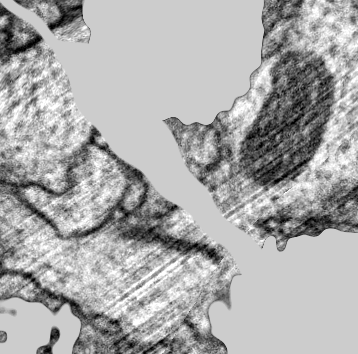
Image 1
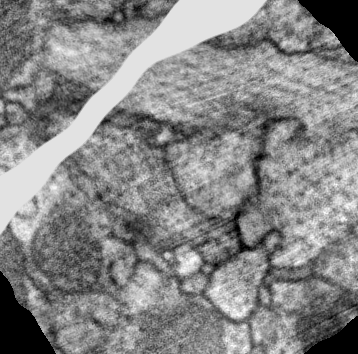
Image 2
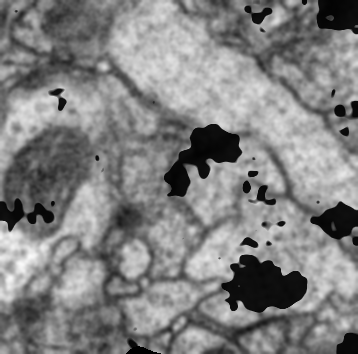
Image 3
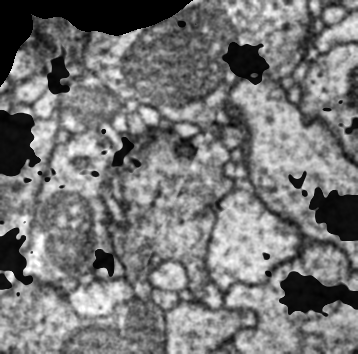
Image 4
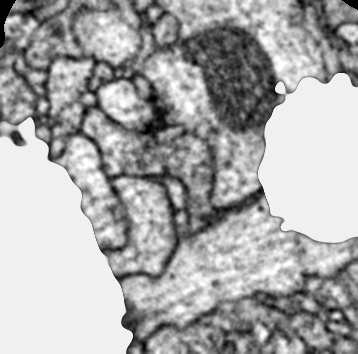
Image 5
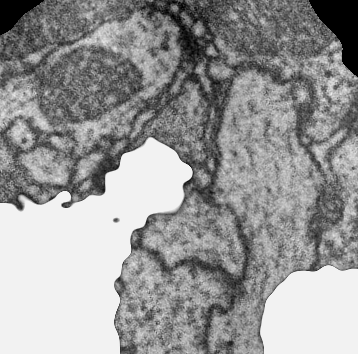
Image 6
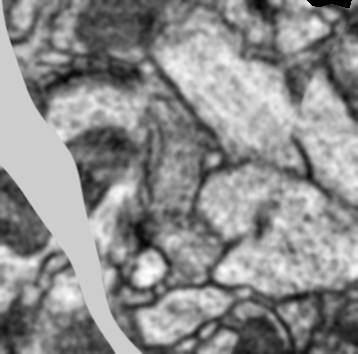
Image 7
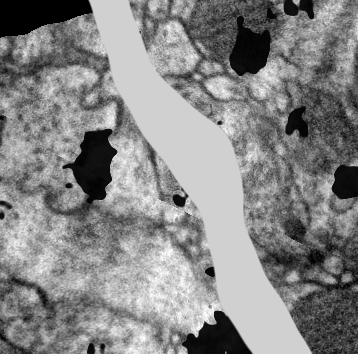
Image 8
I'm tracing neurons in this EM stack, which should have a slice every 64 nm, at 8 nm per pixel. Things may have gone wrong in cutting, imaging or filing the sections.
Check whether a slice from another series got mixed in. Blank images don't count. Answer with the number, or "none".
none

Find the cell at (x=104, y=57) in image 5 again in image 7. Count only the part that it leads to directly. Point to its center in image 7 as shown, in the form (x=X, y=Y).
(x=74, y=289)

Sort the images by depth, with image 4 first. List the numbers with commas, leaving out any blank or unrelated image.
4, 8, 2, 6, 7, 3, 1, 5

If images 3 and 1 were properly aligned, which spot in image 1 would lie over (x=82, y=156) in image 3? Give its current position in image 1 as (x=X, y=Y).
(x=257, y=154)

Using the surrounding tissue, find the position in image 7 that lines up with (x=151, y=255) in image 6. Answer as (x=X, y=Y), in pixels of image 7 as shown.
(x=237, y=248)

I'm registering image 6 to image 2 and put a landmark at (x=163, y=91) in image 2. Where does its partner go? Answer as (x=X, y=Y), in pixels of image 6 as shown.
(x=246, y=171)

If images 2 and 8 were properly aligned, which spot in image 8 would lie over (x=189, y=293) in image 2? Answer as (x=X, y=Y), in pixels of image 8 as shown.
(x=215, y=59)

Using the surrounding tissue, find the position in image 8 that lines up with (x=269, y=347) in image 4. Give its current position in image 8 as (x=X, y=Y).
(x=62, y=79)

